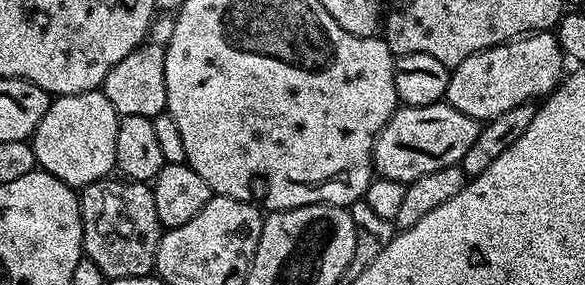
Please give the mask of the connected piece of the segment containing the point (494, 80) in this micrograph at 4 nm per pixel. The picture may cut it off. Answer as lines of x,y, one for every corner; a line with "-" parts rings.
532,32
461,60
461,64
450,71
445,101
447,105
465,112
465,116
490,120
501,116
501,112
509,112
509,108
546,98
565,77
563,62
565,55
554,33

